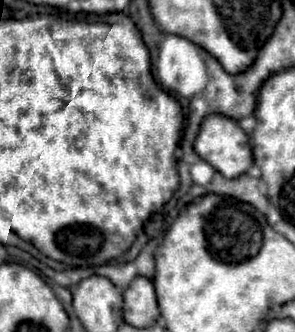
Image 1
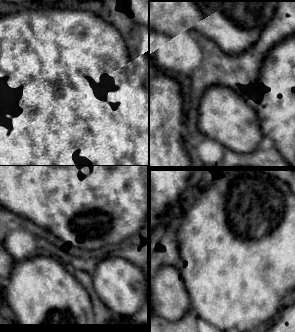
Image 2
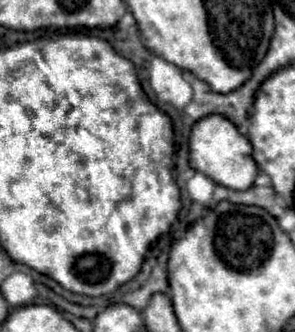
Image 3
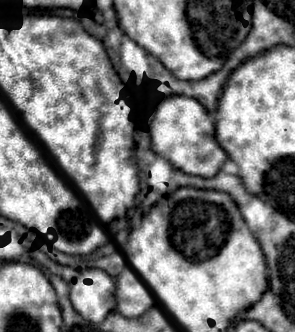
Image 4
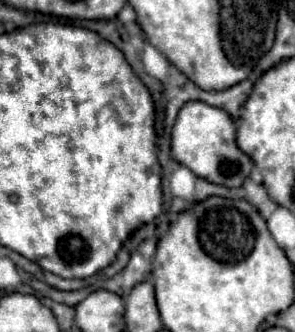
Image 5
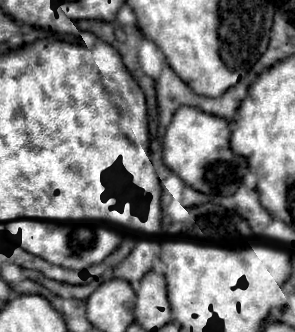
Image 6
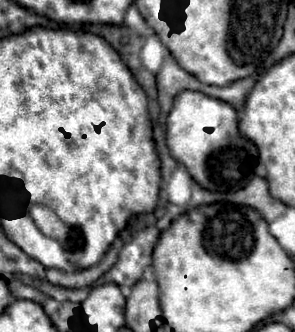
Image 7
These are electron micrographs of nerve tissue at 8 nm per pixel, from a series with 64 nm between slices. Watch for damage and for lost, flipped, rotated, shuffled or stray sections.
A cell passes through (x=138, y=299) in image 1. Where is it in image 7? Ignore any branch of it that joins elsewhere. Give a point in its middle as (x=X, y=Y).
(x=143, y=315)

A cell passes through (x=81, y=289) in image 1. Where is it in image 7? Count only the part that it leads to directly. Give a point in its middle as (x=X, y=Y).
(x=104, y=311)

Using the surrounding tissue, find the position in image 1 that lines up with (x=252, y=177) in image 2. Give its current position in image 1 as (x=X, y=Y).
(x=234, y=202)

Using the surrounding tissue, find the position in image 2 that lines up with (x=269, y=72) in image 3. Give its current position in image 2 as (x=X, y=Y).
(x=281, y=36)

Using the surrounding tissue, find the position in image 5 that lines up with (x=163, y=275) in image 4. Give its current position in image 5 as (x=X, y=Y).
(x=194, y=281)

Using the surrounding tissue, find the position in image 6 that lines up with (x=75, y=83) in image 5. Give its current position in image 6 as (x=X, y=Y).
(x=80, y=101)

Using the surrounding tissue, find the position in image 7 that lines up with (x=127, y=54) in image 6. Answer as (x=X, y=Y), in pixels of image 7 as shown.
(x=132, y=55)

